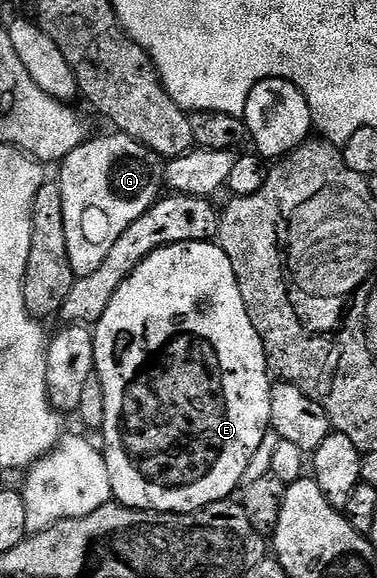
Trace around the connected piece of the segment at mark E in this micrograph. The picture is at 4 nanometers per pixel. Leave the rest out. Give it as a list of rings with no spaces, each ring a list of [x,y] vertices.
[[[184,241],[157,249],[151,255],[147,255],[147,259],[143,259],[143,263],[139,263],[139,267],[135,267],[135,271],[131,271],[128,279],[115,291],[111,303],[107,303],[107,311],[103,311],[101,318],[95,322],[93,342],[93,368],[96,380],[102,385],[105,404],[103,454],[107,475],[110,476],[112,500],[126,509],[142,509],[156,513],[193,513],[196,509],[232,498],[245,481],[245,472],[255,451],[259,451],[259,443],[263,443],[265,434],[270,432],[273,385],[271,380],[269,381],[269,360],[261,337],[251,323],[251,315],[243,303],[243,295],[235,279],[235,267],[231,267],[231,259],[227,259],[220,244],[213,241]]]

